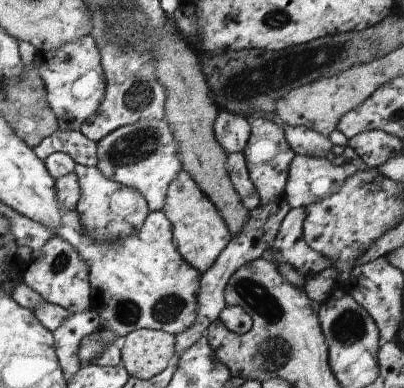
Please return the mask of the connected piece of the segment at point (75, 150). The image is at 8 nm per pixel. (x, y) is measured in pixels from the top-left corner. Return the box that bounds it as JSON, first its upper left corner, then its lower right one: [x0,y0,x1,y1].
[33,130,99,166]

